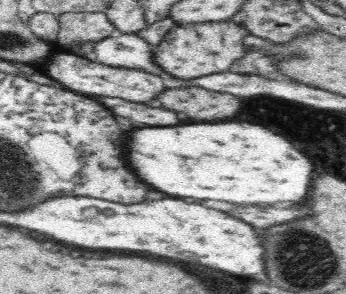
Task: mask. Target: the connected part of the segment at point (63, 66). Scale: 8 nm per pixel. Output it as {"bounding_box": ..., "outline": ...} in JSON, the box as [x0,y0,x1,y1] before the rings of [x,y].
{"bounding_box":[44,53,164,103],"outline":[[[58,53],[52,55],[46,63],[44,63],[44,73],[48,77],[52,77],[54,81],[58,81],[60,85],[78,91],[78,93],[86,93],[86,95],[108,95],[108,97],[122,97],[126,101],[134,101],[134,103],[146,103],[150,99],[154,99],[162,89],[164,83],[160,77],[156,75],[148,75],[144,71],[132,71],[132,69],[120,69],[120,67],[106,67],[88,59],[82,59],[74,53],[66,55],[66,53]]]}

